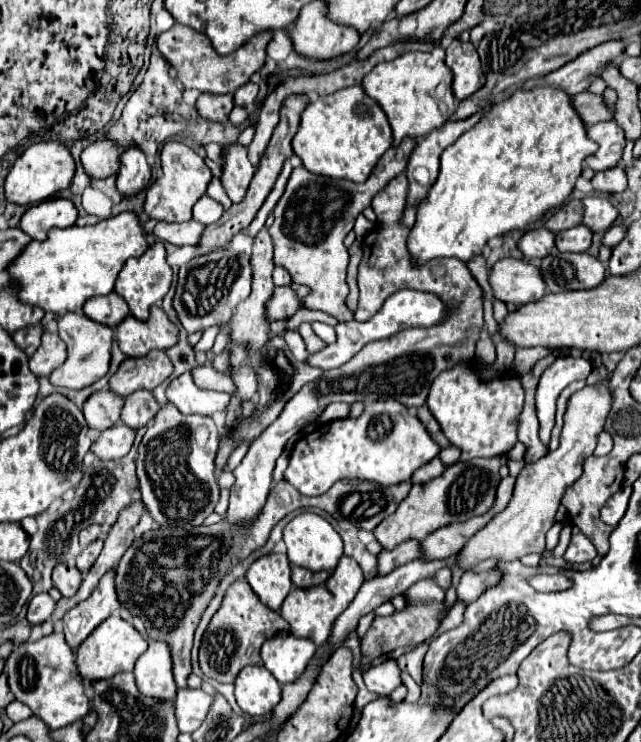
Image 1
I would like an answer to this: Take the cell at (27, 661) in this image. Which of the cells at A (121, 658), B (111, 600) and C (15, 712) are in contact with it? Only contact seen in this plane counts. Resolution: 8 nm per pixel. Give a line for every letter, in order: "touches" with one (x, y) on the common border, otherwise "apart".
A: touches (77, 671)
B: touches (68, 643)
C: touches (26, 706)

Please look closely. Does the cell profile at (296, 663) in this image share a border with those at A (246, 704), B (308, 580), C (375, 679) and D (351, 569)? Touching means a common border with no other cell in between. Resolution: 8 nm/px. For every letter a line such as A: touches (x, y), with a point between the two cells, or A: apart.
A: touches (271, 673)
B: apart
C: apart
D: touches (305, 638)

